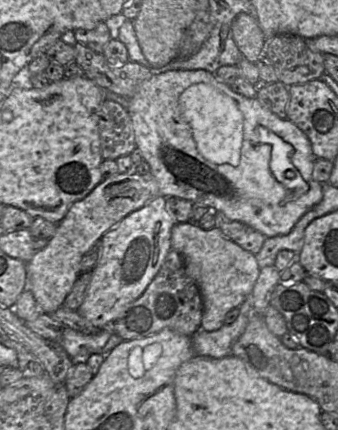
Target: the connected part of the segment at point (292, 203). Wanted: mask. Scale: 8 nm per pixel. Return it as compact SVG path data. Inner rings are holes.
M173 70L160 74L153 74L148 80L145 80L138 87L136 93L128 100L127 111L130 115L137 149L141 152L143 159L150 165L151 173L148 175L138 175L135 173L118 173L112 177L103 179L85 198L75 202L69 209L67 215L58 223L57 230L48 244L43 249L37 251L33 258L27 263L27 275L25 289L30 290L42 313L53 314L59 309L70 293L74 283L81 275L81 261L84 255L92 248L92 246L100 241L104 234L116 226L123 218L130 213L139 210L148 202L156 197L179 197L191 201L195 205L204 205L209 207L214 213L222 214L224 217L240 221L247 226L262 233L265 237L274 237L278 235L288 234L297 221L311 208L317 205L322 199L322 183L312 178L312 171L315 156L313 155L310 141L306 135L288 119L281 119L264 107L257 98L248 98L233 92L228 84L217 79L217 77L206 70ZM258 127L264 127L269 130L267 137L263 137L262 141L268 142L273 146L271 174L269 162L271 158L272 148L269 144L261 143L258 138Z

